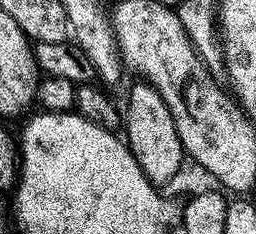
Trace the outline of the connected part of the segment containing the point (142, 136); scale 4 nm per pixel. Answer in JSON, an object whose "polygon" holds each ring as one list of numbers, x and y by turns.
{"polygon":[[147,81,134,83,130,87,130,101,126,105,126,111,124,107,124,113,124,129,130,133,128,143,133,150,134,160,150,183,169,184,174,176,183,170,184,156,177,138,174,138,174,126,170,122,168,105,164,97,160,97,158,90]]}

